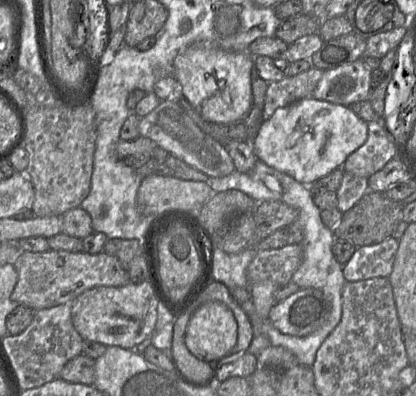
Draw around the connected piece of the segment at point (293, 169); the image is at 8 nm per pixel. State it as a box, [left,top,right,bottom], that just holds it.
[252,97,368,186]

